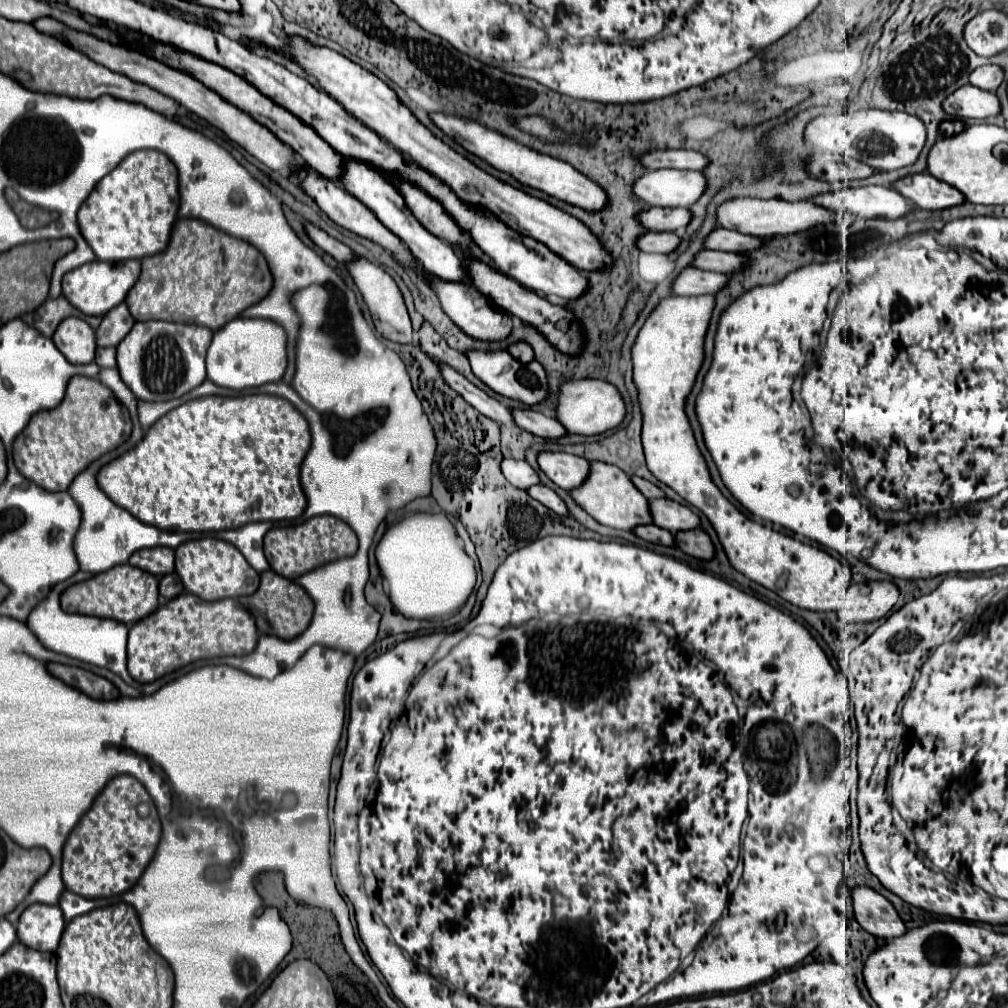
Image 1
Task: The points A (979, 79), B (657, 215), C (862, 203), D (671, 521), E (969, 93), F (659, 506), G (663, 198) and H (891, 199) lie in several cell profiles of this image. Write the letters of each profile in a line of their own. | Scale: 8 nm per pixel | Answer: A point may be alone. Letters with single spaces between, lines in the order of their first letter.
A
B
C H
D F
E
G

